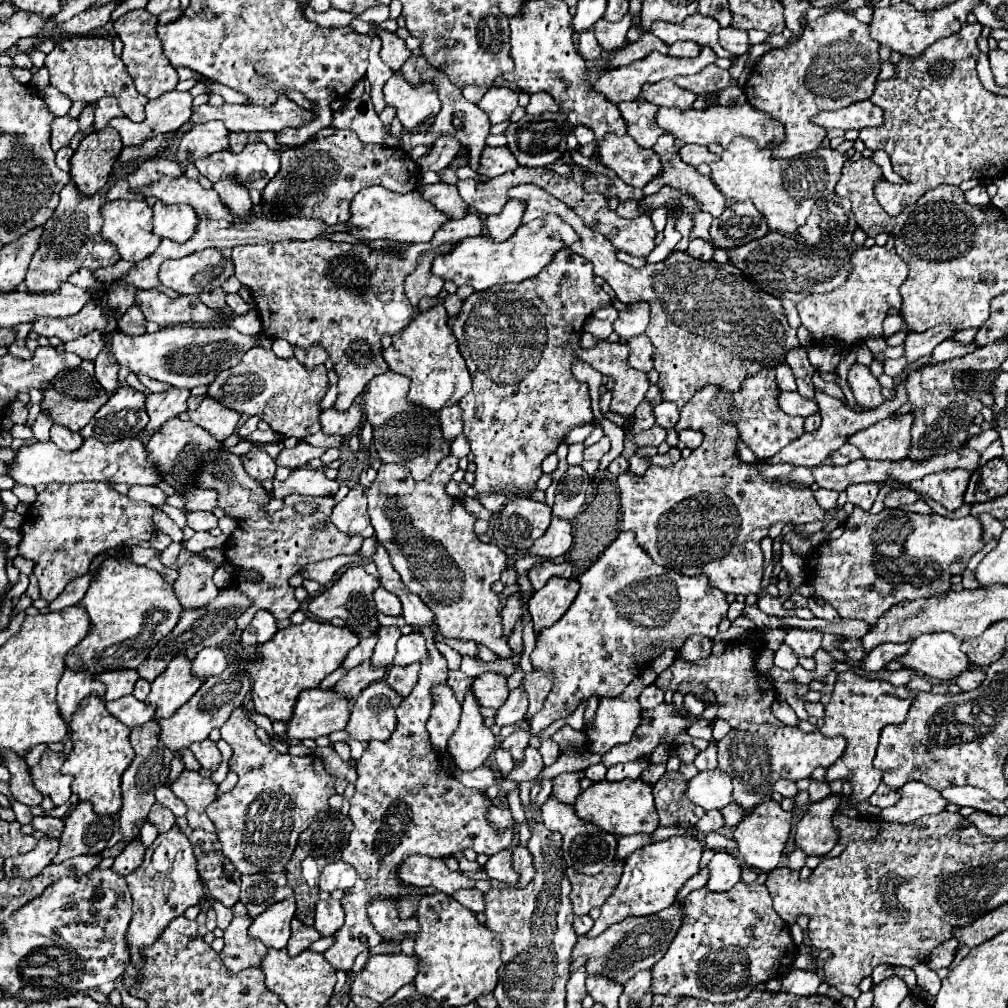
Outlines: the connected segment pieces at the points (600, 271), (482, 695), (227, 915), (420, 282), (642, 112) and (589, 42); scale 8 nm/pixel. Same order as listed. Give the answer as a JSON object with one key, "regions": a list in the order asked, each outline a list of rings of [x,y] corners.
{"regions":[[[[518,184],[508,190],[508,198],[524,202],[526,210],[522,224],[536,218],[544,220],[546,214],[562,218],[580,236],[580,240],[568,248],[594,264],[596,276],[602,276],[612,286],[618,300],[646,300],[650,304],[646,336],[656,348],[654,368],[660,374],[658,388],[664,401],[684,408],[684,404],[706,384],[718,384],[728,394],[736,394],[748,376],[786,362],[786,354],[800,346],[796,328],[790,328],[788,318],[784,316],[782,302],[756,290],[750,278],[738,276],[734,264],[720,264],[716,260],[700,262],[686,252],[672,252],[658,264],[632,268],[616,258],[614,246],[604,236],[584,226],[570,206],[550,196],[540,186]]],[[[490,672],[480,674],[472,682],[472,692],[474,692],[474,696],[476,696],[480,706],[498,710],[506,702],[506,698],[508,698],[506,678],[498,676],[498,674],[490,674]]],[[[214,902],[212,906],[214,906],[216,916],[218,916],[218,928],[220,928],[220,930],[224,930],[224,928],[232,922],[234,912],[232,912],[232,908],[226,908],[222,902]]],[[[452,244],[440,246],[440,250],[434,250],[432,254],[424,254],[424,258],[420,258],[418,268],[412,274],[408,274],[408,278],[404,280],[404,290],[406,290],[406,296],[408,296],[412,306],[418,306],[420,298],[434,298],[440,294],[444,280],[434,278],[434,274],[430,272],[430,264],[438,252],[450,250],[450,248],[452,248]]],[[[634,100],[634,102],[620,102],[618,110],[622,114],[622,118],[626,120],[628,126],[628,134],[642,146],[642,148],[652,148],[656,144],[656,140],[660,138],[660,134],[664,134],[664,130],[660,130],[656,126],[656,106],[652,106],[646,100]]],[[[584,30],[580,36],[578,36],[578,52],[584,60],[596,60],[600,58],[602,54],[602,48],[600,44],[596,42],[596,36],[592,30]]]]}

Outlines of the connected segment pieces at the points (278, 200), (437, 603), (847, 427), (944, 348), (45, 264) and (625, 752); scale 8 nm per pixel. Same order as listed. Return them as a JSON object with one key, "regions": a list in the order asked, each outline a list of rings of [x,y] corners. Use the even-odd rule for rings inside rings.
{"regions":[[[[338,130],[332,136],[310,140],[304,146],[282,150],[280,172],[264,188],[262,202],[272,206],[272,220],[302,216],[334,226],[348,220],[348,206],[362,188],[378,184],[394,192],[410,192],[416,190],[418,180],[418,164],[404,150],[364,144],[350,130]]],[[[446,456],[446,458],[442,458],[440,462],[438,462],[438,466],[436,466],[436,470],[432,472],[432,476],[430,478],[426,478],[426,480],[422,480],[422,482],[416,482],[410,474],[408,474],[408,468],[406,466],[402,466],[402,464],[382,464],[380,466],[380,470],[378,470],[378,476],[376,476],[376,480],[370,484],[370,488],[368,488],[368,494],[366,494],[366,498],[368,498],[368,516],[370,516],[370,520],[372,520],[372,526],[374,526],[374,530],[376,530],[376,540],[388,550],[388,554],[390,554],[390,560],[392,560],[392,564],[394,564],[394,568],[396,568],[396,572],[402,576],[402,582],[404,582],[404,586],[410,590],[410,592],[414,592],[416,596],[420,596],[420,600],[434,612],[434,622],[436,622],[436,626],[438,626],[438,634],[442,634],[444,638],[462,638],[462,640],[474,640],[474,642],[478,642],[478,644],[484,644],[484,646],[488,646],[492,652],[496,652],[500,658],[510,658],[512,656],[512,648],[508,646],[508,640],[506,640],[506,636],[504,636],[504,632],[502,632],[502,618],[500,618],[500,600],[496,598],[496,594],[492,592],[492,588],[490,588],[490,582],[494,582],[494,580],[499,580],[502,572],[506,570],[506,566],[508,566],[508,556],[504,554],[504,550],[500,548],[500,546],[496,546],[496,544],[484,544],[484,542],[480,542],[478,540],[478,536],[472,532],[472,528],[474,528],[474,522],[478,520],[474,514],[470,514],[466,508],[464,508],[464,502],[460,500],[460,498],[454,498],[454,496],[448,496],[446,494],[446,484],[452,480],[452,474],[458,470],[458,458],[456,456]]],[[[902,380],[902,384],[898,384],[896,388],[896,398],[890,400],[890,402],[884,402],[882,406],[878,406],[876,410],[852,410],[848,408],[846,404],[842,402],[836,402],[836,398],[830,398],[822,392],[816,390],[816,402],[818,402],[818,408],[820,408],[820,414],[822,414],[822,426],[816,430],[816,432],[810,432],[810,434],[802,434],[800,438],[796,438],[796,442],[790,442],[784,450],[780,450],[780,454],[772,456],[768,462],[770,464],[794,464],[794,466],[818,466],[822,460],[826,460],[826,456],[832,452],[832,450],[838,450],[844,442],[846,442],[846,436],[848,434],[854,434],[858,430],[864,430],[868,426],[872,426],[876,420],[884,420],[888,418],[892,412],[896,412],[902,404],[908,402],[908,390],[906,390],[906,382]]],[[[944,340],[942,344],[938,344],[936,348],[934,348],[934,352],[932,352],[932,356],[930,356],[930,360],[926,362],[926,364],[940,364],[940,362],[946,362],[946,360],[950,360],[950,358],[956,358],[956,356],[962,356],[962,354],[968,354],[968,352],[972,352],[976,346],[972,346],[972,344],[968,344],[968,346],[960,346],[960,344],[956,344],[956,342],[952,342],[952,340]]],[[[72,182],[64,186],[64,190],[60,192],[58,208],[54,210],[52,218],[42,226],[44,232],[40,238],[40,246],[34,252],[30,268],[26,272],[24,284],[28,286],[28,292],[42,294],[42,292],[58,290],[60,284],[66,282],[70,274],[76,272],[78,268],[98,270],[108,264],[116,264],[120,260],[116,246],[100,238],[100,212],[98,210],[100,210],[100,194],[94,194],[94,196],[78,194]]],[[[662,702],[652,710],[642,710],[640,718],[640,726],[636,728],[632,740],[628,744],[614,746],[602,756],[602,764],[606,768],[620,762],[632,762],[652,756],[652,752],[660,746],[660,740],[664,740],[666,750],[670,750],[676,736],[686,732],[690,726],[690,718],[676,710],[672,702]]]]}

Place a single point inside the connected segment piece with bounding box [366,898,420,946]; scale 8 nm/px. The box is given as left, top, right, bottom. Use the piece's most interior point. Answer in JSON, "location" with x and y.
{"location":[383,912]}

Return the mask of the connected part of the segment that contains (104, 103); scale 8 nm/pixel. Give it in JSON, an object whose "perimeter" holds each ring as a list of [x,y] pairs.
{"perimeter":[[[102,98],[98,104],[96,104],[96,118],[94,118],[94,130],[102,130],[108,126],[110,118],[116,118],[120,116],[122,110],[116,106],[116,100],[114,98]]]}

